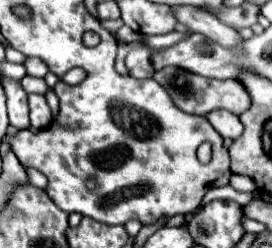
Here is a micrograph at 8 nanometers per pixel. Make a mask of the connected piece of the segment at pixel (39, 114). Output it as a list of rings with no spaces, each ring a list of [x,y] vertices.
[[[30,94],[28,102],[30,102],[30,124],[32,124],[32,128],[36,128],[36,130],[46,128],[52,122],[52,112],[50,112],[46,98],[42,94]]]

